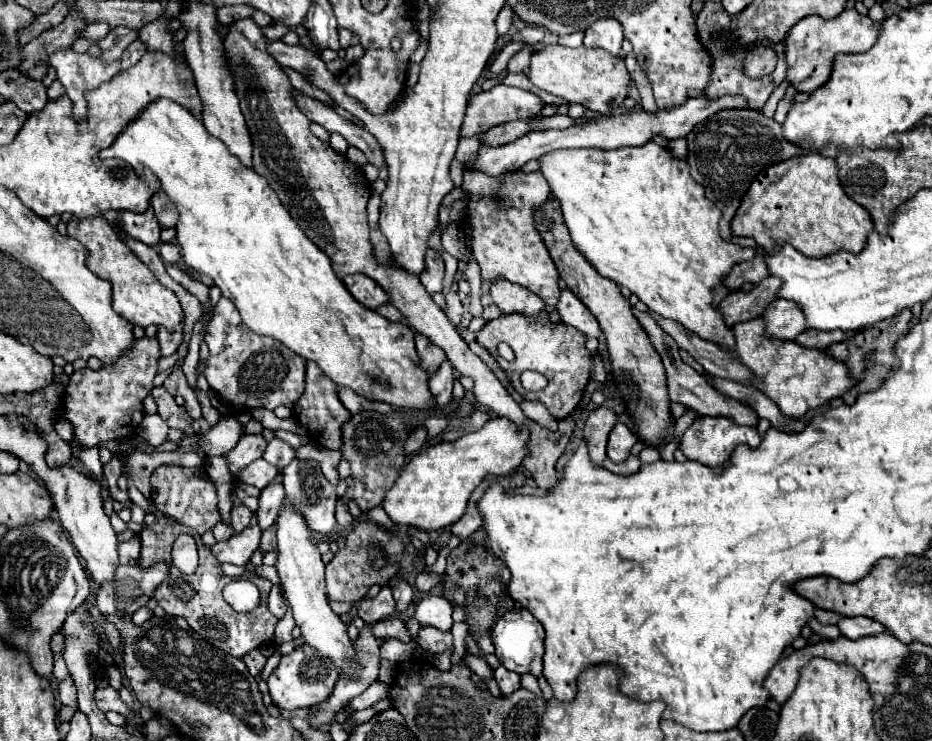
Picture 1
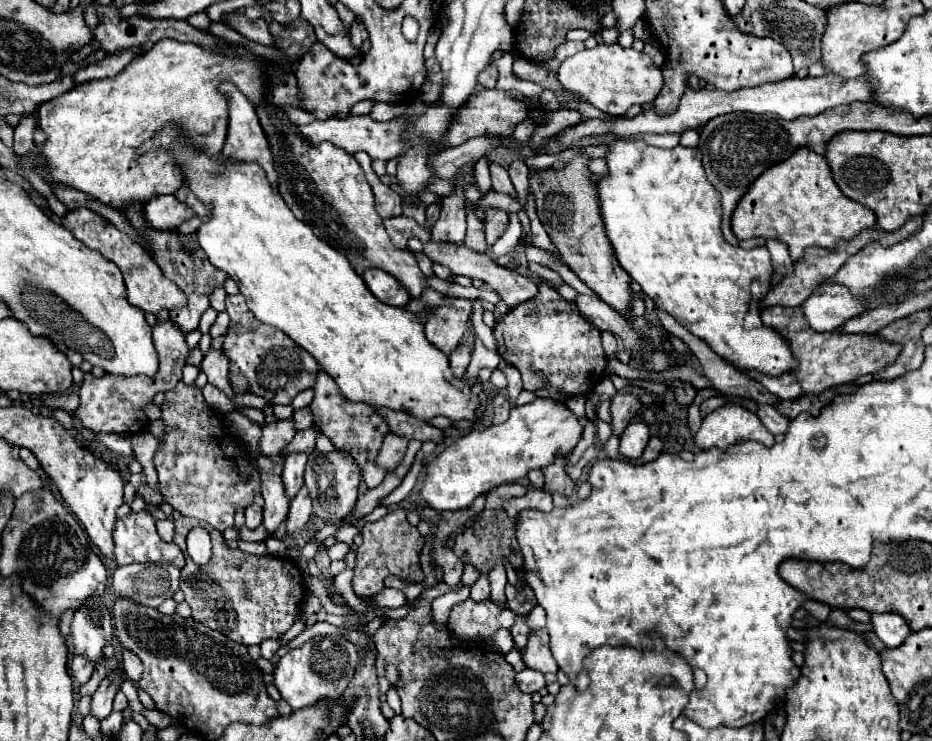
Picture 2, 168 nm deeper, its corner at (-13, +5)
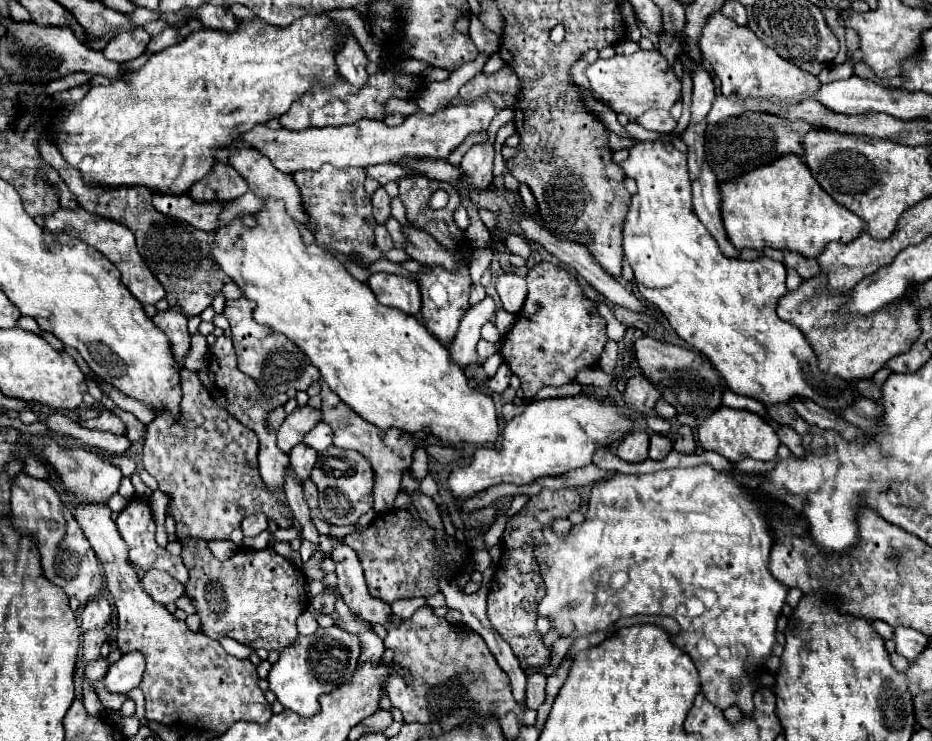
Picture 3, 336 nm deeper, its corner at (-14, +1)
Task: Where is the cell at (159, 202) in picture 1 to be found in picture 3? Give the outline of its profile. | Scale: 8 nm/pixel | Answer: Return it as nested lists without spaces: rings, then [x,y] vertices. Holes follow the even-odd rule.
[[[215,163],[211,171],[191,185],[189,195],[195,201],[213,201],[213,199],[237,199],[247,191],[245,179],[231,167],[223,163]]]

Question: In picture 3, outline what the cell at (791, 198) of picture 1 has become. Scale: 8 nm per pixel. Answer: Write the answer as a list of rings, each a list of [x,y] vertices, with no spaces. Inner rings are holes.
[[[783,155],[767,167],[731,179],[731,183],[719,183],[719,193],[723,195],[723,227],[737,249],[761,251],[771,247],[789,249],[803,257],[819,257],[825,243],[851,243],[865,227],[857,215],[835,203],[819,187],[797,155]]]

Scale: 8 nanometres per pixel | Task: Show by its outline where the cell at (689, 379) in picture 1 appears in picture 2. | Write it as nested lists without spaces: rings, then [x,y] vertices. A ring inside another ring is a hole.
[[[758,405],[756,415],[758,415],[758,419],[764,423],[764,427],[770,429],[770,433],[774,433],[774,435],[786,433],[786,429],[788,429],[788,419],[782,417],[772,405]]]

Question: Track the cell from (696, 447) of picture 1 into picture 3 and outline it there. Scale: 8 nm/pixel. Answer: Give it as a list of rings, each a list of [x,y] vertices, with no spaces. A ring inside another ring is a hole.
[[[721,407],[713,411],[711,417],[707,417],[699,427],[699,445],[707,451],[715,451],[729,461],[741,461],[745,457],[757,459],[757,461],[771,461],[777,457],[779,437],[775,429],[765,423],[759,415],[747,411],[747,409],[731,409]]]

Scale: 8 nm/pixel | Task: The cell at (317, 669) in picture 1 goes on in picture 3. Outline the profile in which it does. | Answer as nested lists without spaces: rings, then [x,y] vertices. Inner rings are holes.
[[[333,625],[329,629],[319,627],[313,635],[299,635],[293,645],[289,645],[287,649],[281,651],[279,661],[271,667],[269,677],[267,677],[269,689],[275,693],[277,701],[285,709],[291,709],[301,717],[313,717],[319,711],[319,695],[331,693],[335,687],[349,681],[357,669],[357,659],[359,659],[359,639],[355,639],[355,635],[343,631],[337,625]]]

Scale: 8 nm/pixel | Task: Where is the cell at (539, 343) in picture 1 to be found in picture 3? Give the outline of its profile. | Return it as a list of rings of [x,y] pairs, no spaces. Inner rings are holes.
[[[541,261],[525,279],[529,287],[527,301],[517,315],[517,323],[503,337],[499,353],[521,379],[525,397],[535,397],[541,387],[573,383],[577,371],[595,367],[603,345],[607,343],[607,333],[605,319],[599,315],[597,303],[583,295],[577,279],[561,265]]]

